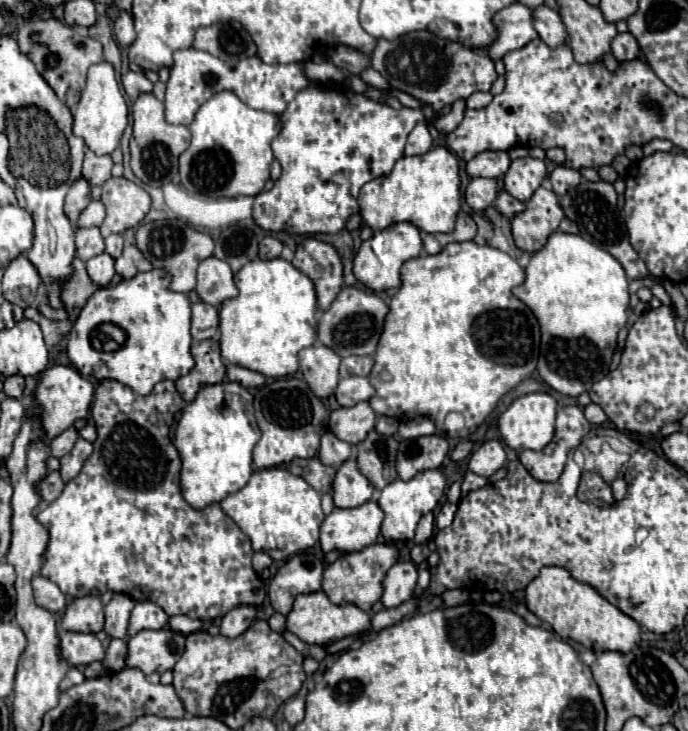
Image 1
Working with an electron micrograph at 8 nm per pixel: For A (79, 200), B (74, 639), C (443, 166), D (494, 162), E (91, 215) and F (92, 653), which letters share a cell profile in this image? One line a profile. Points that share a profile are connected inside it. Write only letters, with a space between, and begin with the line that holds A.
A
B F
C
D
E

